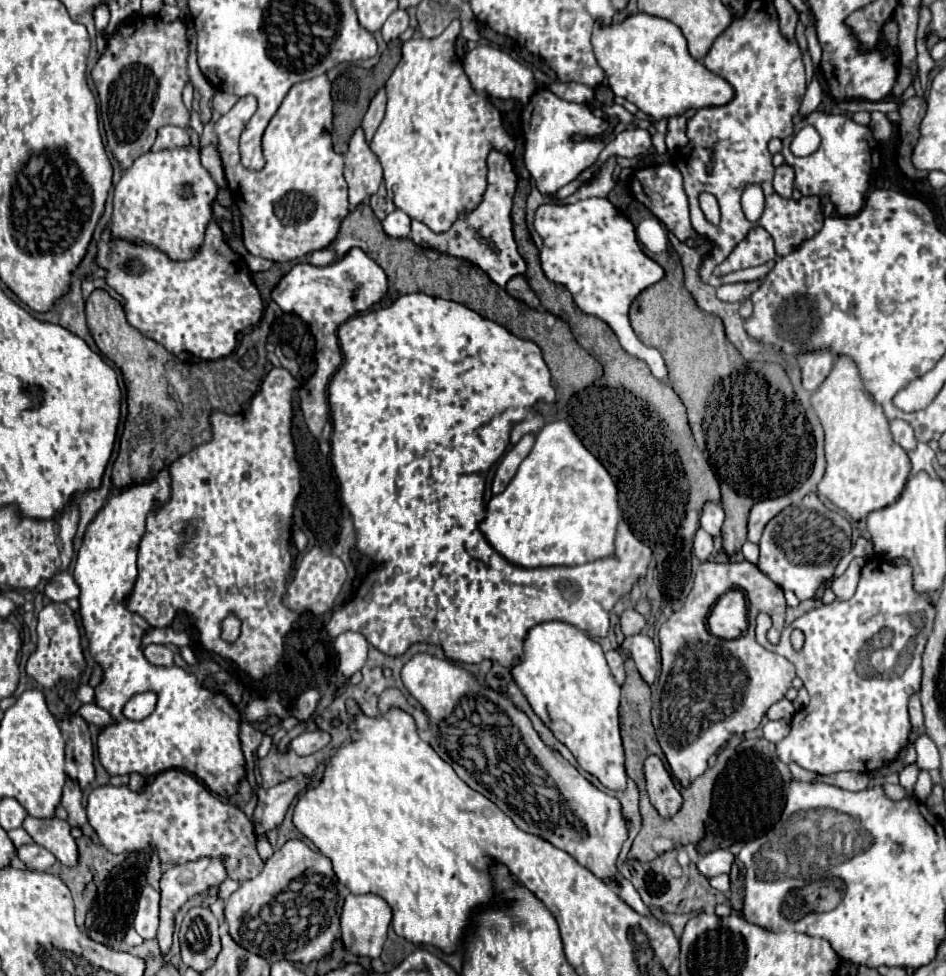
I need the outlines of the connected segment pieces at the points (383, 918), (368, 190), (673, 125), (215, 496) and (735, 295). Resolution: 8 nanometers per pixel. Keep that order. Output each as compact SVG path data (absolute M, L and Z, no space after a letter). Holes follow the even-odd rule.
M349 894L345 898L343 912L341 912L341 942L355 956L379 958L383 942L387 938L389 924L391 924L391 908L381 896L375 896L375 894L363 894L363 896Z
M357 128L345 154L345 180L349 186L349 204L357 206L377 192L383 182L379 158L369 148L363 128Z
M689 110L687 114L681 114L681 116L675 116L675 118L669 118L667 122L667 148L669 150L675 150L675 148L683 148L689 140L685 136L685 120L693 116L693 110Z
M271 368L269 374L265 376L259 392L253 396L249 408L241 414L235 414L235 416L229 416L229 414L223 414L223 412L213 412L211 414L211 426L213 426L213 438L201 446L195 446L189 454L183 454L179 460L175 460L171 466L169 466L169 472L171 472L171 500L159 510L159 512L153 512L149 514L147 518L147 532L145 536L141 538L141 544L139 544L139 558L137 558L137 580L135 580L135 586L133 590L129 592L129 596L123 600L123 604L139 614L141 618L145 618L145 622L151 626L151 628L167 628L173 624L173 620L181 614L181 616L187 616L189 622L197 628L199 632L199 642L203 644L205 650L209 652L215 652L223 658L229 658L233 660L243 672L255 676L255 680L261 680L265 678L267 674L271 674L283 654L283 642L285 642L285 636L287 632L291 630L297 614L287 608L283 604L283 598L287 594L287 576L289 576L289 570L291 570L291 554L289 554L289 538L291 538L291 516L293 516L293 502L301 490L301 472L299 472L299 464L297 464L297 458L295 458L295 442L293 442L293 436L291 436L291 416L293 416L293 408L291 408L291 394L293 390L297 388L297 380L289 374L289 370L285 368ZM229 614L237 614L239 620L241 620L241 636L235 644L225 644L221 640L221 620Z
M759 280L755 282L739 282L739 284L723 284L717 288L717 298L723 302L743 302L751 298L751 294L759 288Z

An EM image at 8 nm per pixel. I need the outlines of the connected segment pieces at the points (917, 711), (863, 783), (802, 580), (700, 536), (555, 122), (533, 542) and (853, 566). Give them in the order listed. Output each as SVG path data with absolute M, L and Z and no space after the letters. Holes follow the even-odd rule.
M913 694L911 700L909 700L909 716L911 716L911 724L915 726L915 736L921 736L923 734L923 712L921 712L921 702L919 702L919 696Z
M835 772L835 774L817 774L815 782L825 782L851 792L859 792L869 786L869 776L859 772Z
M807 494L801 502L787 506L771 518L763 530L759 548L759 570L783 590L791 590L799 600L807 600L833 576L839 560L851 550L851 522L825 508L817 494Z
M699 528L697 534L695 534L695 546L693 546L693 550L695 550L695 554L697 554L697 558L701 562L705 562L711 556L711 552L713 552L713 538L703 528Z
M537 90L525 112L525 166L535 178L541 194L555 194L559 188L575 180L585 168L589 168L591 162L595 162L595 158L603 150L603 140L595 136L601 136L607 130L607 122L603 118L597 118L589 104L561 100L549 90ZM573 135L583 138L573 138Z
M551 422L537 434L529 456L521 462L507 488L487 502L485 512L487 514L479 528L489 544L511 564L523 568L575 566L613 554L615 528L619 520L615 482L611 480L605 466L581 444L567 422Z
M853 558L849 568L833 580L831 584L831 590L835 592L835 600L847 600L847 598L853 598L855 594L855 588L857 588L857 580L859 580L859 572L863 568L865 560L863 558Z

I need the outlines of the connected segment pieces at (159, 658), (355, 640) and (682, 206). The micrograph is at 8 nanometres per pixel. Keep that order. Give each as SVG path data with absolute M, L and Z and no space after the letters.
M149 644L143 654L155 666L173 666L173 650L163 644Z
M345 632L335 640L333 648L335 648L335 654L337 654L339 670L349 678L353 672L361 670L361 666L365 664L369 644L361 634Z
M673 164L635 169L631 179L631 190L635 198L641 204L645 204L667 226L667 230L673 232L681 242L685 242L689 236L695 234L689 222L689 204L683 192L683 178L681 178L681 172Z

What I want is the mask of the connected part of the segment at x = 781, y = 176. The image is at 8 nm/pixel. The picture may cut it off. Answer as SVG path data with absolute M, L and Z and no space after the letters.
M781 164L775 168L775 178L773 178L773 188L777 190L777 194L781 194L783 198L789 198L793 192L793 180L795 174L791 170L791 166Z

